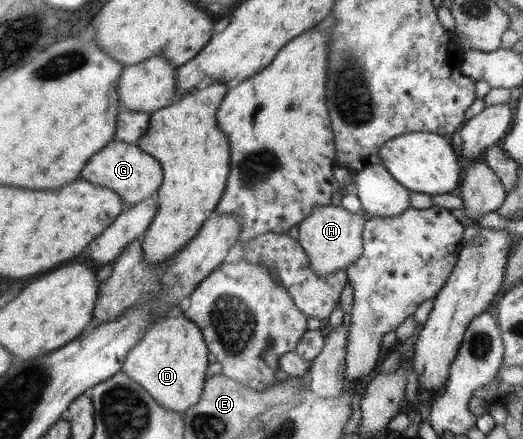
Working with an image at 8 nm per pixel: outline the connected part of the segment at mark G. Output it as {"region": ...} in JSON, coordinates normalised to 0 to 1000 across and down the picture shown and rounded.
{"region":[[[218,314],[203,335],[176,353],[163,371],[151,403],[180,421],[220,435],[233,451],[237,472],[245,472],[298,444],[300,431],[312,415],[312,385],[296,358],[272,344],[260,328],[237,326]]]}

